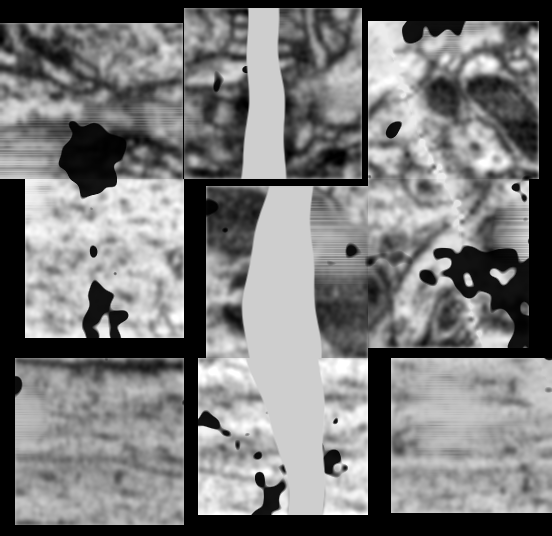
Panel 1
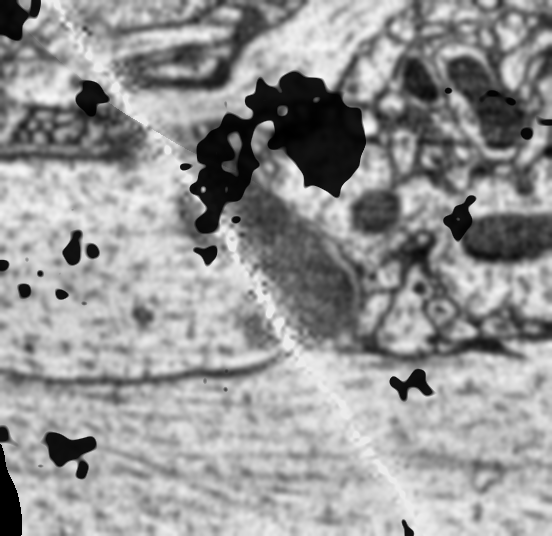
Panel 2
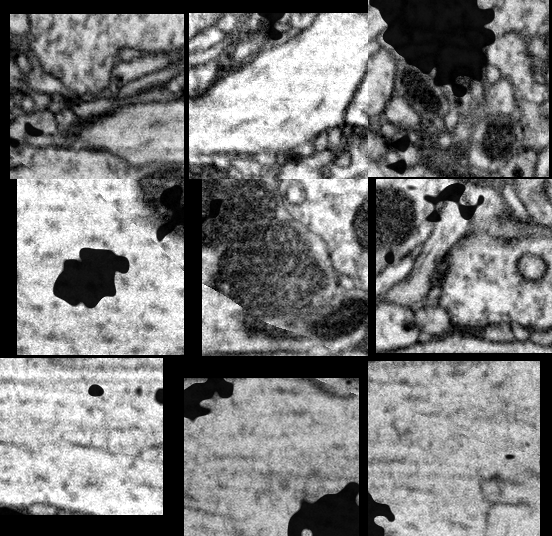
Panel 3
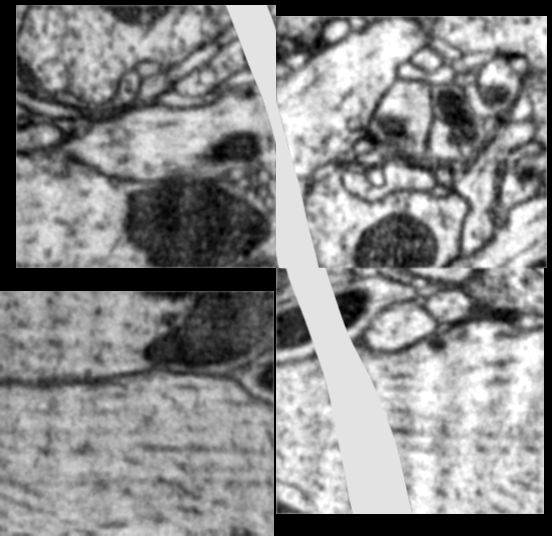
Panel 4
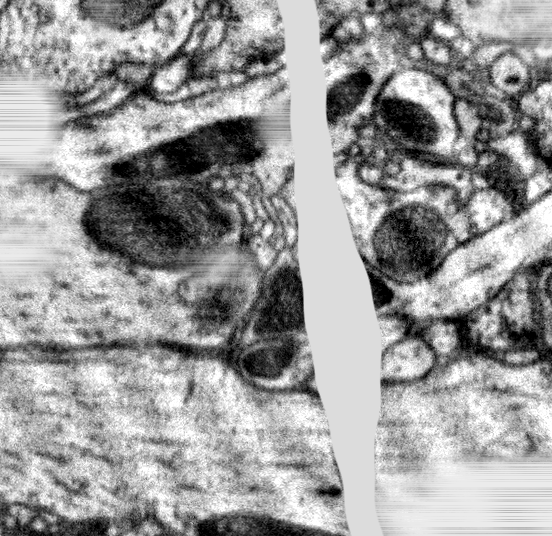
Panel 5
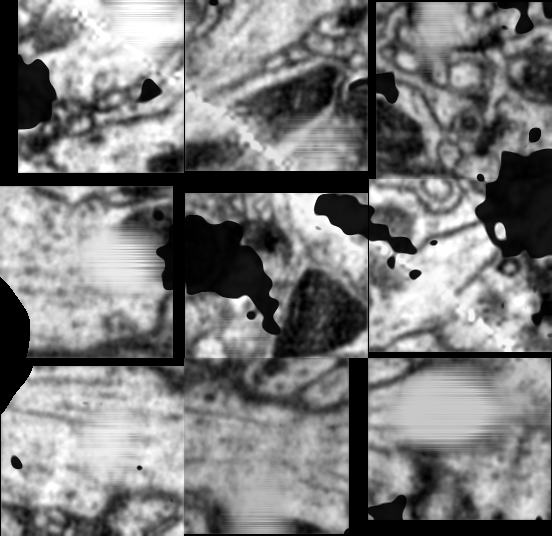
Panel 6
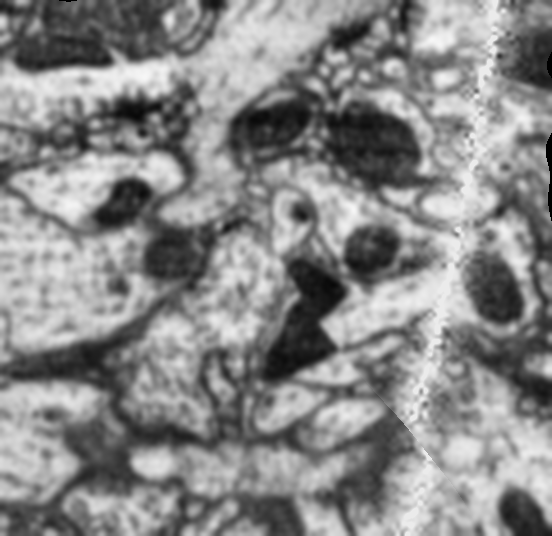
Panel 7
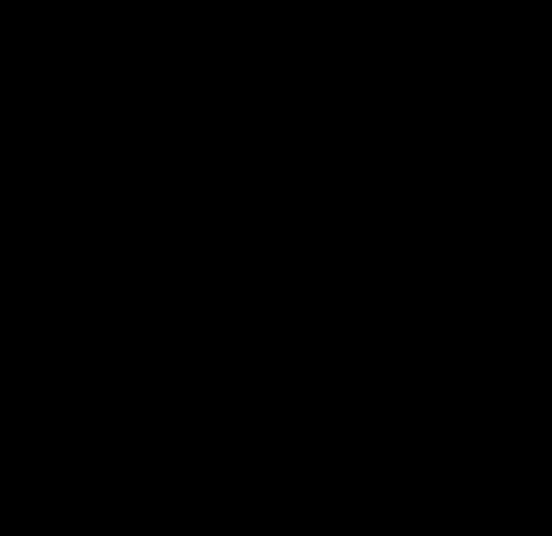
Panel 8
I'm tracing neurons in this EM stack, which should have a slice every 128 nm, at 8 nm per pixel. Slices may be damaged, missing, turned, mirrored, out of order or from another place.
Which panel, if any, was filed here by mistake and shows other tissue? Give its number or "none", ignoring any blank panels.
none

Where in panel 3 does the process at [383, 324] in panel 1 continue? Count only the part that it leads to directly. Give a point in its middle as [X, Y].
[386, 278]

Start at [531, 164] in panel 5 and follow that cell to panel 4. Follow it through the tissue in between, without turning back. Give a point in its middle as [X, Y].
[442, 144]

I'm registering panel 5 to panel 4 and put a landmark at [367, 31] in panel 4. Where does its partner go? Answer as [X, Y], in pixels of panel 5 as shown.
[373, 18]

